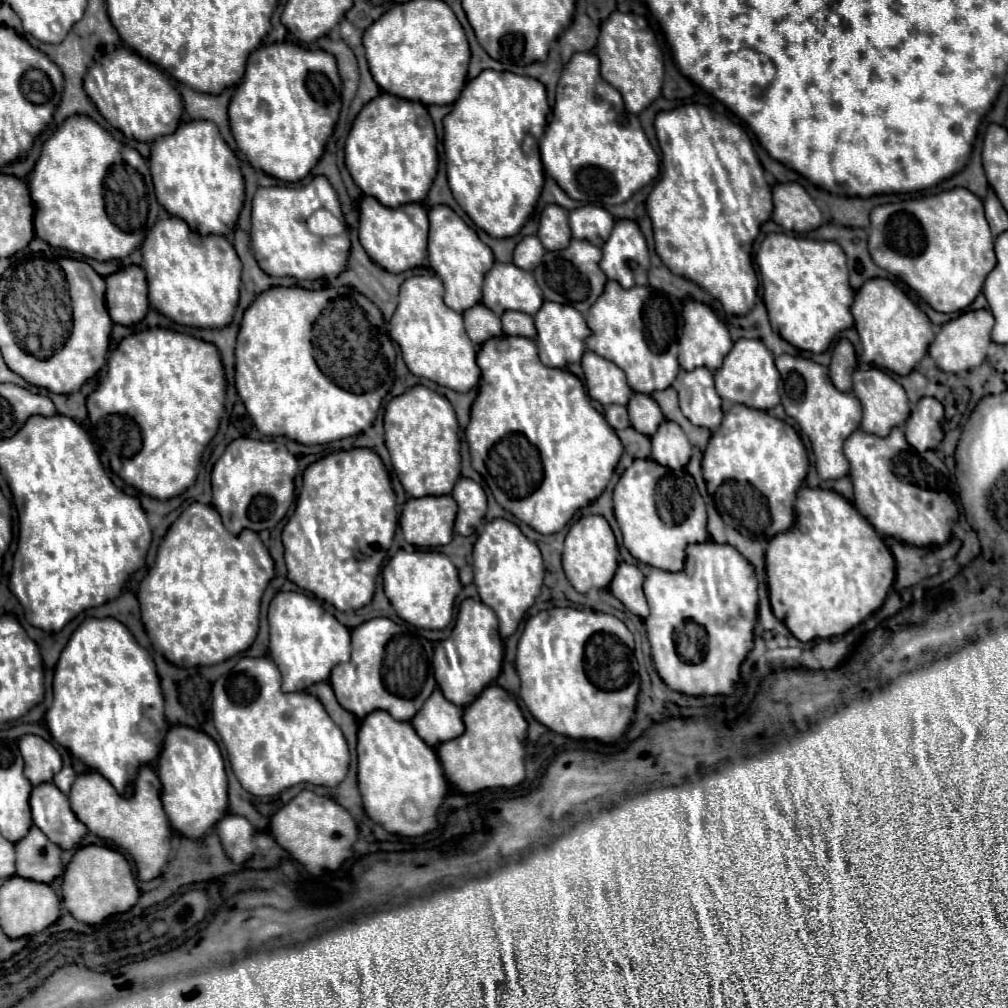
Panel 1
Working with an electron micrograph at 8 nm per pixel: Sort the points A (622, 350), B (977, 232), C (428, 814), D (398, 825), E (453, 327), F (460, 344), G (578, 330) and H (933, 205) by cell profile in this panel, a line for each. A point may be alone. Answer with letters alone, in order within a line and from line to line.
A
B H
C D
E F
G

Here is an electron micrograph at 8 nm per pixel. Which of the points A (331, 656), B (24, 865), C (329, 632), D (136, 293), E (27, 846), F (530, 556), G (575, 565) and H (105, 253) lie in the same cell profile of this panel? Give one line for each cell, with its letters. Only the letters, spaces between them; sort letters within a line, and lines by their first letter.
A C
B E
D
F
G
H

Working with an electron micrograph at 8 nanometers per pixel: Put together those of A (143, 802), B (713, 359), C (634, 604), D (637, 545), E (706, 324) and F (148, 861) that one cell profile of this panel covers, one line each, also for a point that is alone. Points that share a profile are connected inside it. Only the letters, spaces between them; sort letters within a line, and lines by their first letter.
A F
B E
C
D

